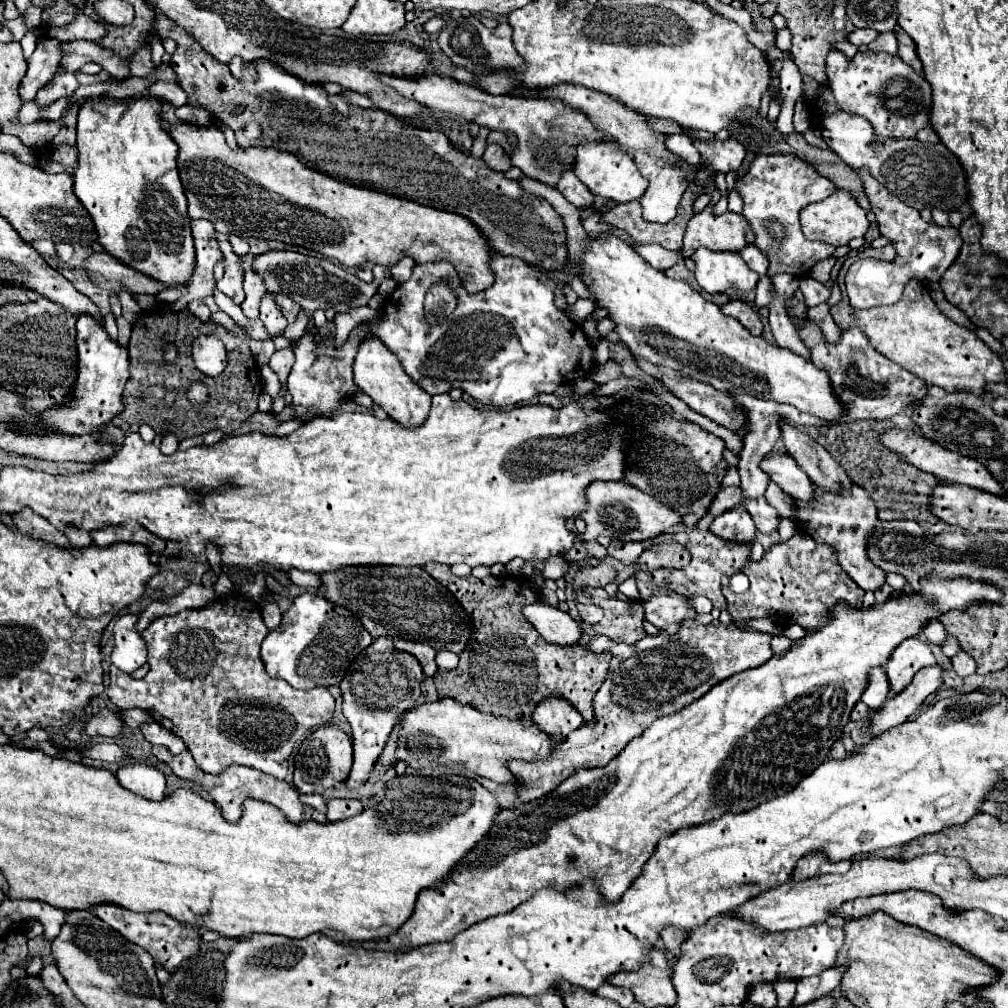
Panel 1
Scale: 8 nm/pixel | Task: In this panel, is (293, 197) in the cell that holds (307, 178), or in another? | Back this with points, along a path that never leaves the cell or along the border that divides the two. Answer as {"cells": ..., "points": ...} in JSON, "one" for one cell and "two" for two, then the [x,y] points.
{"cells":"one","points":[[304,189]]}

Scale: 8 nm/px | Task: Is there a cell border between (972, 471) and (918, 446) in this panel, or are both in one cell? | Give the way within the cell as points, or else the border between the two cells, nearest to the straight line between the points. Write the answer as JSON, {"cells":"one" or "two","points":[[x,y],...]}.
{"cells":"one","points":[[967,474]]}

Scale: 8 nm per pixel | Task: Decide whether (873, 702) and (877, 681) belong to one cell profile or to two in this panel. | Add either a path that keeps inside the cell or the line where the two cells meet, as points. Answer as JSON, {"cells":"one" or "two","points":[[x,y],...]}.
{"cells":"one","points":[[873,692]]}

